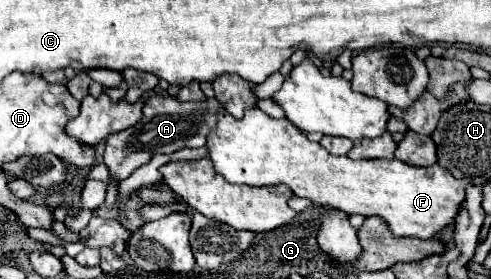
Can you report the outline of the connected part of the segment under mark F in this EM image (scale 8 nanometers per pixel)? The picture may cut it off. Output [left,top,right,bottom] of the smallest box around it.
[206,109,468,239]

